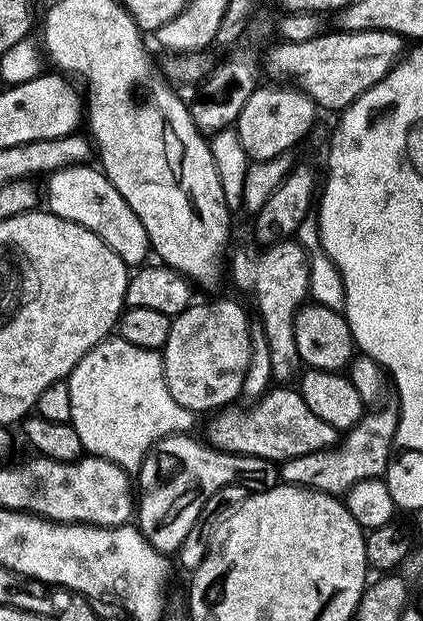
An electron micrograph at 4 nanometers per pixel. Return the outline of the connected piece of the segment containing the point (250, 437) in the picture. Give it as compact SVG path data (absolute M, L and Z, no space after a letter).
M279 385L268 390L262 399L248 406L251 407L248 411L242 411L239 405L228 405L214 412L205 434L206 442L219 451L229 451L233 455L252 455L276 461L296 459L336 446L337 432L333 425L316 417L313 409L305 405L298 390L291 388L290 391L287 387L290 386Z

